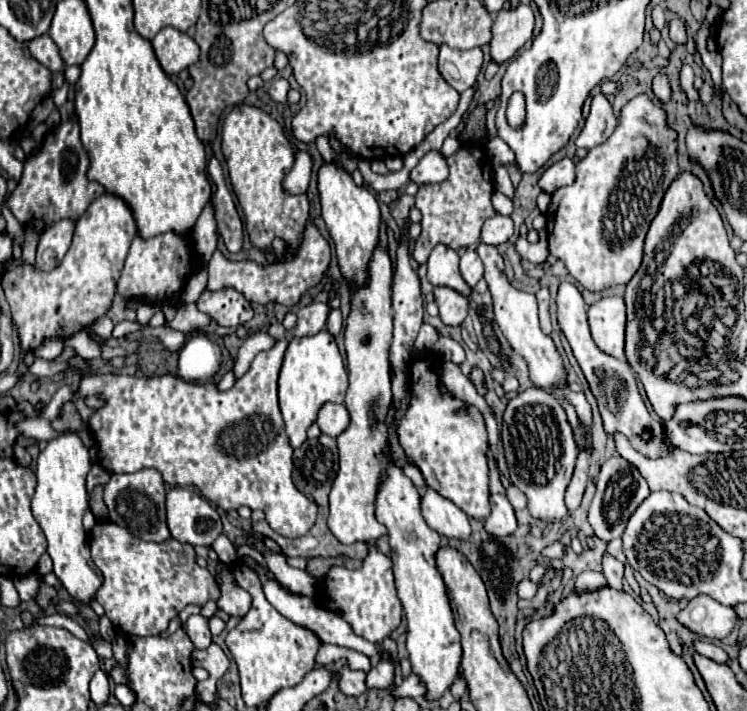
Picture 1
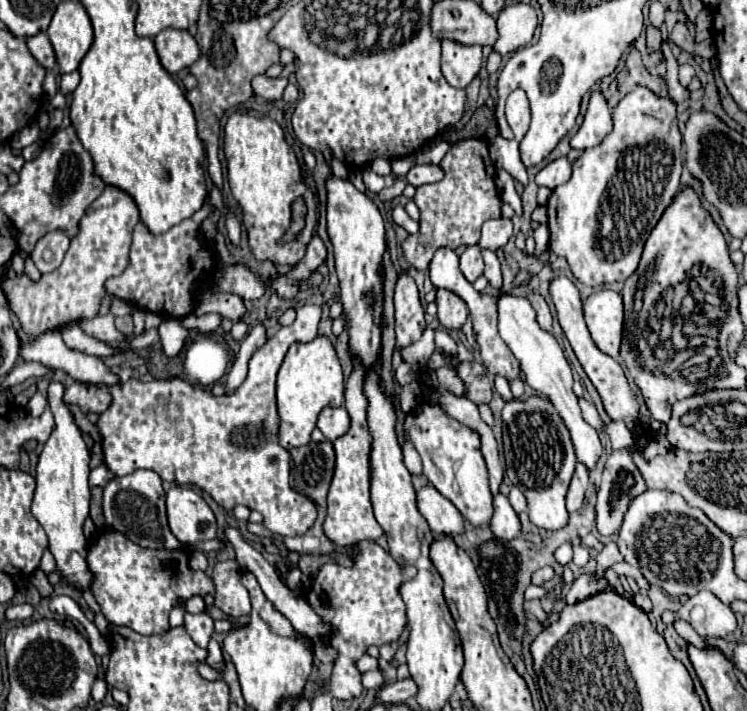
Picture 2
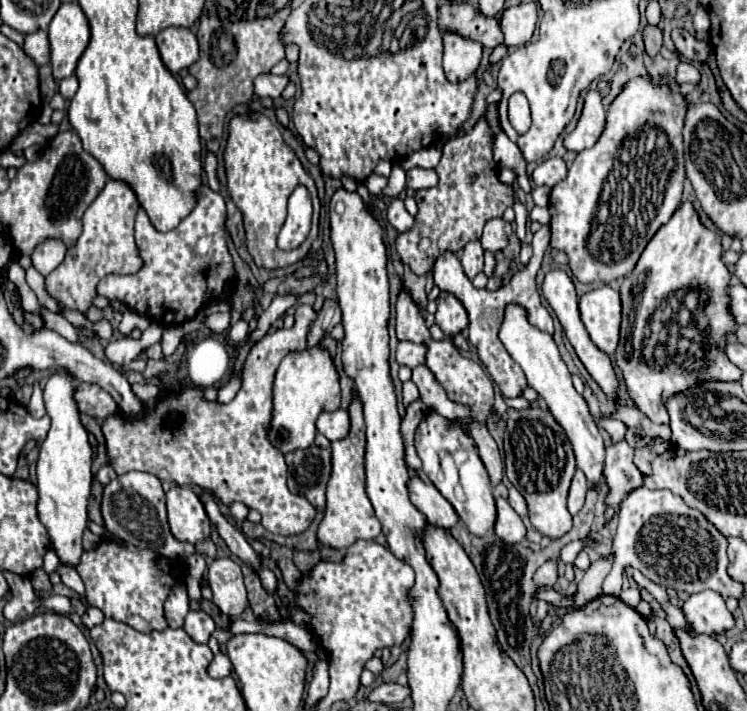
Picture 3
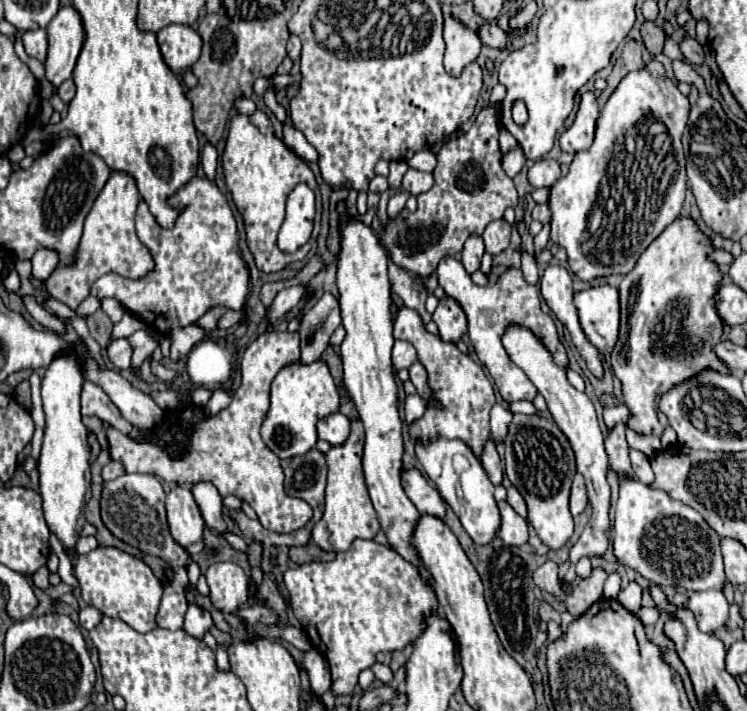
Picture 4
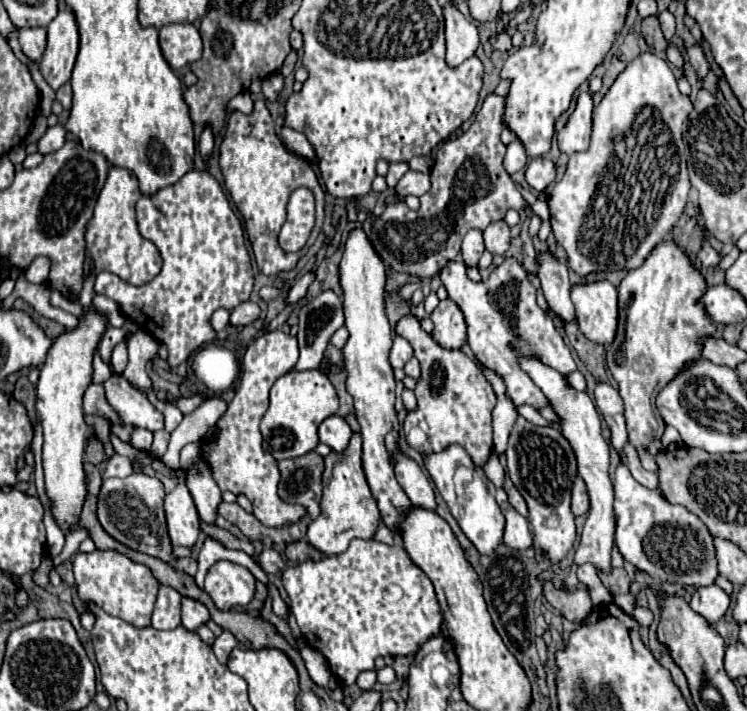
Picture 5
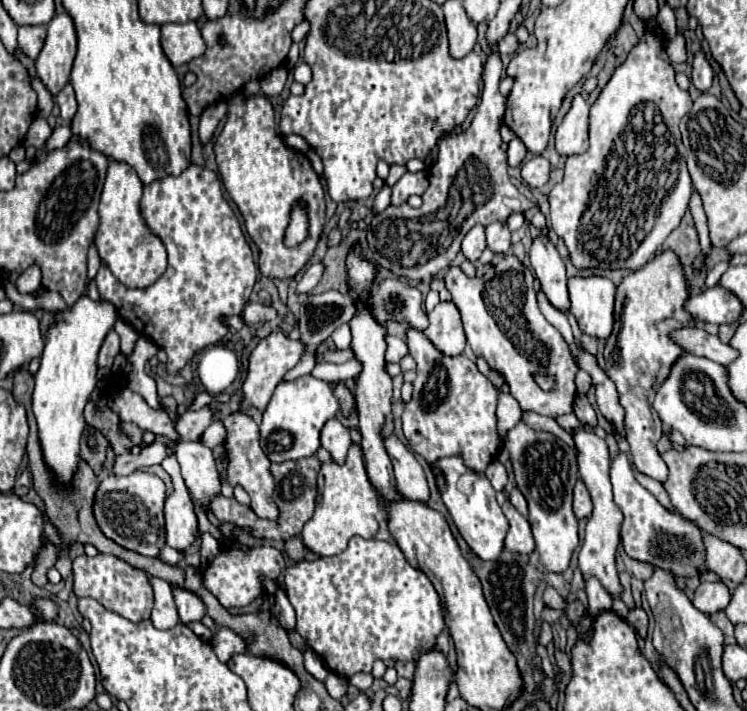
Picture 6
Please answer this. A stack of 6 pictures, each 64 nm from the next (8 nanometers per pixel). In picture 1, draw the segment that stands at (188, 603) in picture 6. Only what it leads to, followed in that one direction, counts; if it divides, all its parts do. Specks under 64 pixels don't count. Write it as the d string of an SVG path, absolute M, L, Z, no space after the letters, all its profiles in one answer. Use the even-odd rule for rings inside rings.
M190 616L186 620L186 632L196 648L208 648L210 646L210 628L208 618L204 616Z

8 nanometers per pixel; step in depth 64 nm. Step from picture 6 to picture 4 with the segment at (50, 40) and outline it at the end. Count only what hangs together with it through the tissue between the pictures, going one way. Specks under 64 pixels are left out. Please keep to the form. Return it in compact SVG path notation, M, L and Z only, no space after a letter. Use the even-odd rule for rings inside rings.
M64 6L52 18L48 32L48 56L44 62L48 82L58 88L64 80L72 78L76 58L84 42L84 26L72 6Z

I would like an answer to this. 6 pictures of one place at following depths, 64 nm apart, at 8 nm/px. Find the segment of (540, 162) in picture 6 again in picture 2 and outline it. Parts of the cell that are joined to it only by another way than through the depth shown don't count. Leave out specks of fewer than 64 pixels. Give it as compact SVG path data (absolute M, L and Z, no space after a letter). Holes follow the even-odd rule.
M556 158L556 160L548 162L536 174L536 184L546 186L550 190L554 190L556 186L560 186L562 182L568 182L568 180L570 180L570 162L566 158Z

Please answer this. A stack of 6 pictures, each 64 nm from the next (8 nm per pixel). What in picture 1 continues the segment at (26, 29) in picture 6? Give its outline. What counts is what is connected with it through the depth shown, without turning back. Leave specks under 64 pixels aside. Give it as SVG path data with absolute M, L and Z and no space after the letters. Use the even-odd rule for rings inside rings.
M42 34L38 38L32 38L28 42L28 48L30 48L30 54L42 64L46 66L50 72L58 72L64 68L64 62L58 54L58 48L56 44L52 42L52 38L48 34Z

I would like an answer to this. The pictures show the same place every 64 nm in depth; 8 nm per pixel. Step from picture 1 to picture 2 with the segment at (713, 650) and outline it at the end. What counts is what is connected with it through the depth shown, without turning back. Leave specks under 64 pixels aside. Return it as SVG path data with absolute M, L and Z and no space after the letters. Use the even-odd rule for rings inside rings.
M684 620L674 622L674 628L682 638L697 648L705 648L705 640Z

